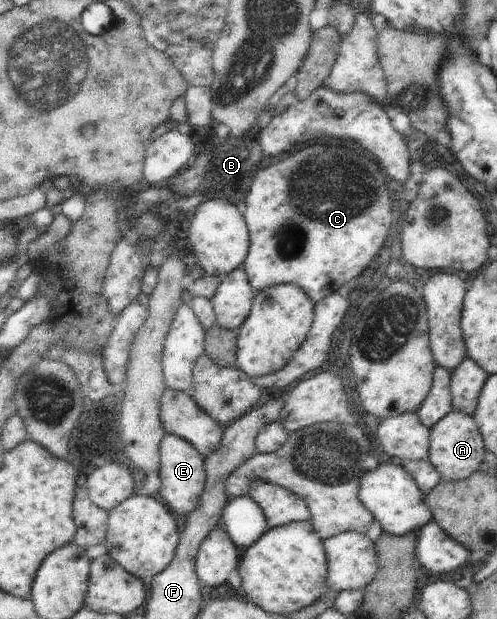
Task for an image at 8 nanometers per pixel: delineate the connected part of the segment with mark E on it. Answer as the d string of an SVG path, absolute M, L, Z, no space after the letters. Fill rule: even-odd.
M166 434L159 446L161 480L160 500L171 510L188 518L198 508L207 479L205 459L186 439L178 435Z

